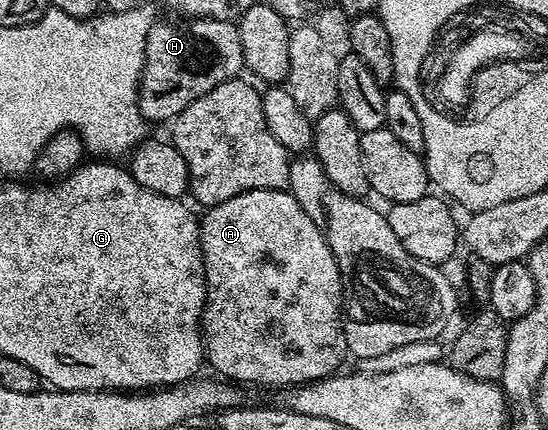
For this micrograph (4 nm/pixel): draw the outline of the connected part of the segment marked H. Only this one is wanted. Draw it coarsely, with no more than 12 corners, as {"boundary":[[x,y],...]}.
{"boundary":[[157,20],[138,107],[171,122],[244,69],[233,22]]}

